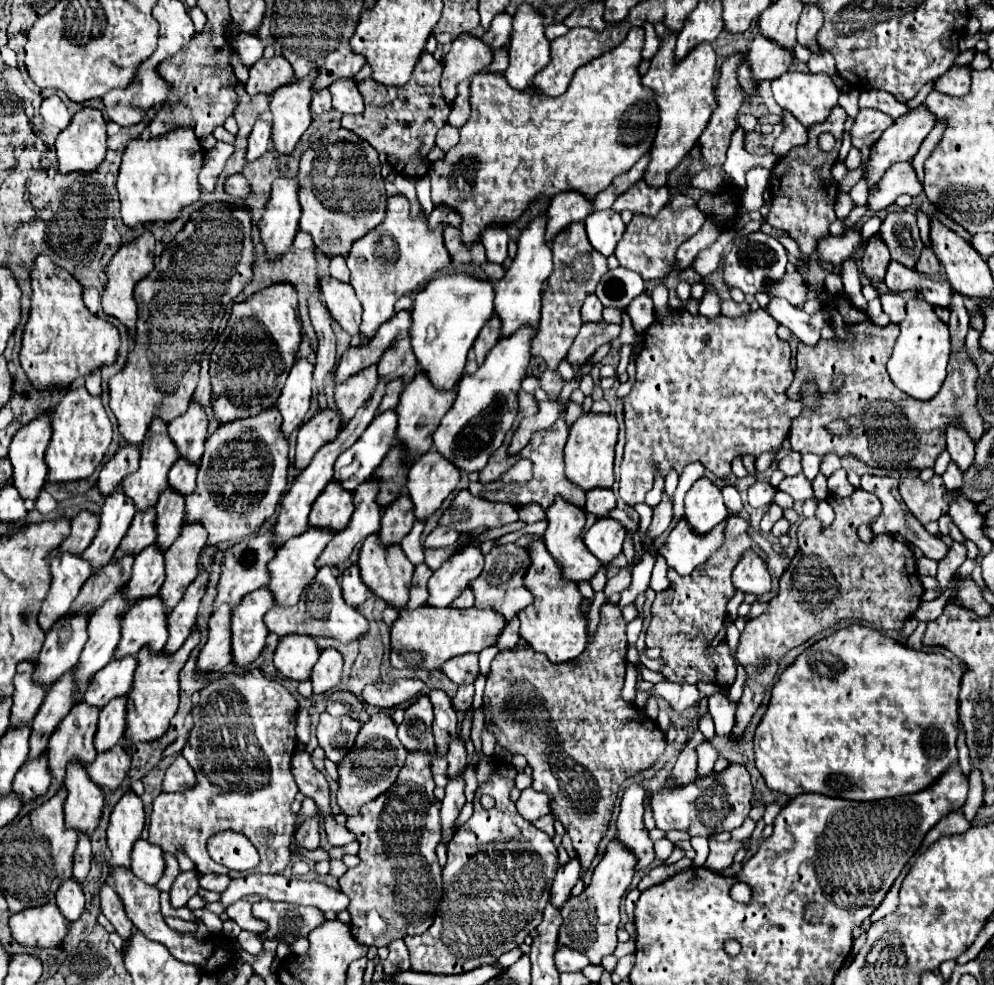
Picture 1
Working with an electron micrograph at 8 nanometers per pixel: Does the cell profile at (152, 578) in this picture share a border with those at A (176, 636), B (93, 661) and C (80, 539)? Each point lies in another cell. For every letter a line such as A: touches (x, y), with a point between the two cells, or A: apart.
A: apart
B: touches (125, 596)
C: apart

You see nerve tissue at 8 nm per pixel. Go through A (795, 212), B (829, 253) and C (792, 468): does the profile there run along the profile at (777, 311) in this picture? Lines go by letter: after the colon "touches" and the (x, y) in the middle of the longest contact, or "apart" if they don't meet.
A: apart
B: apart
C: apart

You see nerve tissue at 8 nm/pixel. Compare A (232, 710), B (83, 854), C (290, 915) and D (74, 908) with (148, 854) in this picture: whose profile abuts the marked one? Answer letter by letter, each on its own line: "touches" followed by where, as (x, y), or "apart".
A: touches (155, 845)
B: apart
C: apart
D: apart

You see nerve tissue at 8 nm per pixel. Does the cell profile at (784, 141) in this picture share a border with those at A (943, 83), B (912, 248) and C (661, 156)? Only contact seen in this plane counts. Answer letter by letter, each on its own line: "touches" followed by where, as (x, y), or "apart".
A: apart
B: apart
C: apart

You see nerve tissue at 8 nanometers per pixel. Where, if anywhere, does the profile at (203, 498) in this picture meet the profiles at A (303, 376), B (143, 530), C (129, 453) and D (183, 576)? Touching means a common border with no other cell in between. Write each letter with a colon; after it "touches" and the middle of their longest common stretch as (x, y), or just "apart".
A: touches (280, 422)
B: apart
C: apart
D: touches (203, 527)

